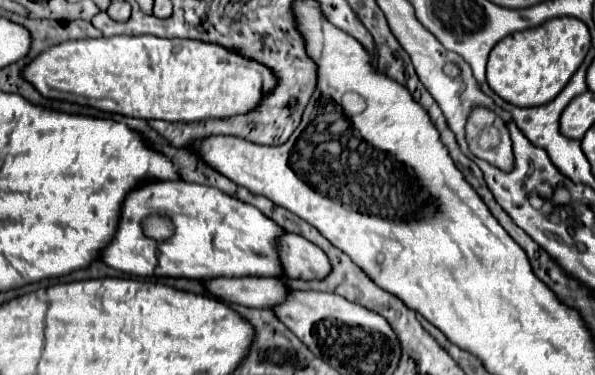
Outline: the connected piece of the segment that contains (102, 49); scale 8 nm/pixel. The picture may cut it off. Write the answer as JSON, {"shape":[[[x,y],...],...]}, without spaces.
{"shape":[[[148,34],[68,40],[44,50],[44,54],[34,58],[24,68],[24,78],[48,98],[78,102],[82,106],[92,106],[130,118],[158,118],[168,122],[196,122],[252,112],[252,108],[256,108],[256,104],[260,104],[260,100],[268,96],[272,88],[276,88],[276,76],[272,76],[272,68],[264,68],[264,64],[242,56],[238,50],[230,50],[220,44],[208,44],[204,40],[156,38]]]}

